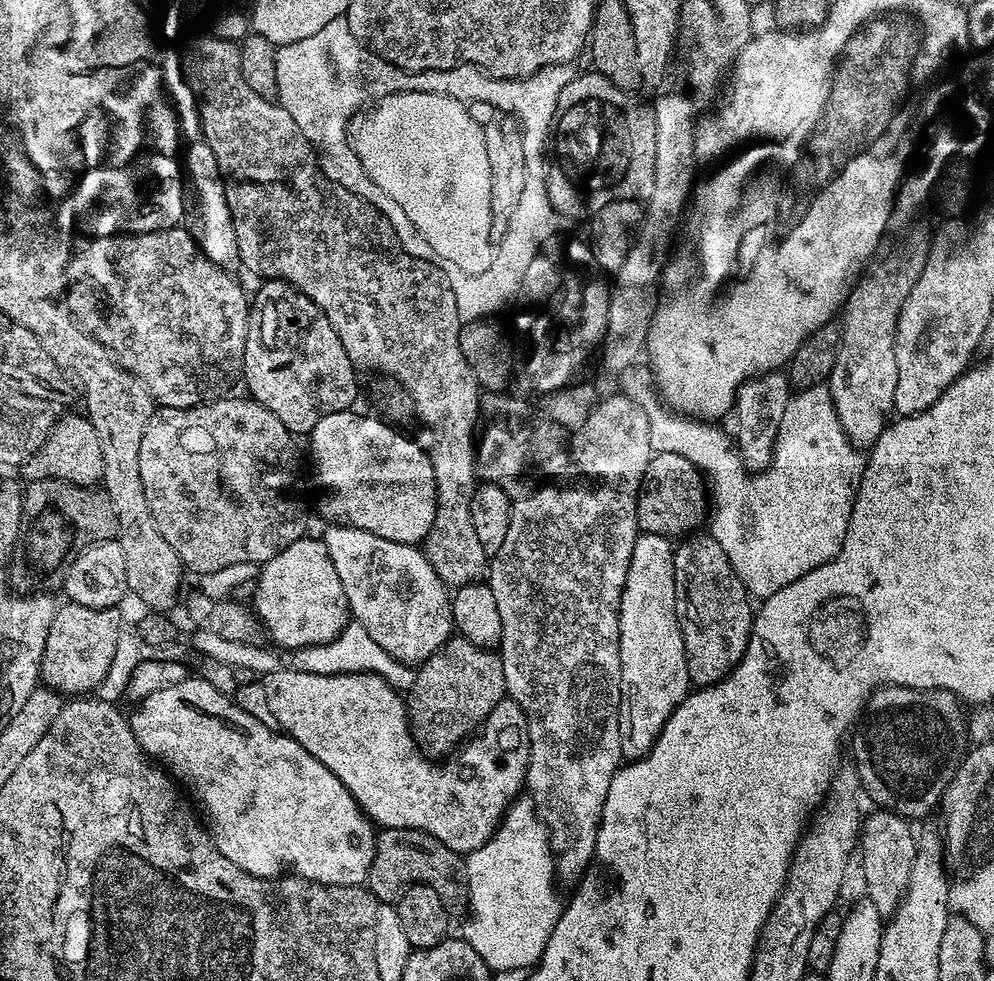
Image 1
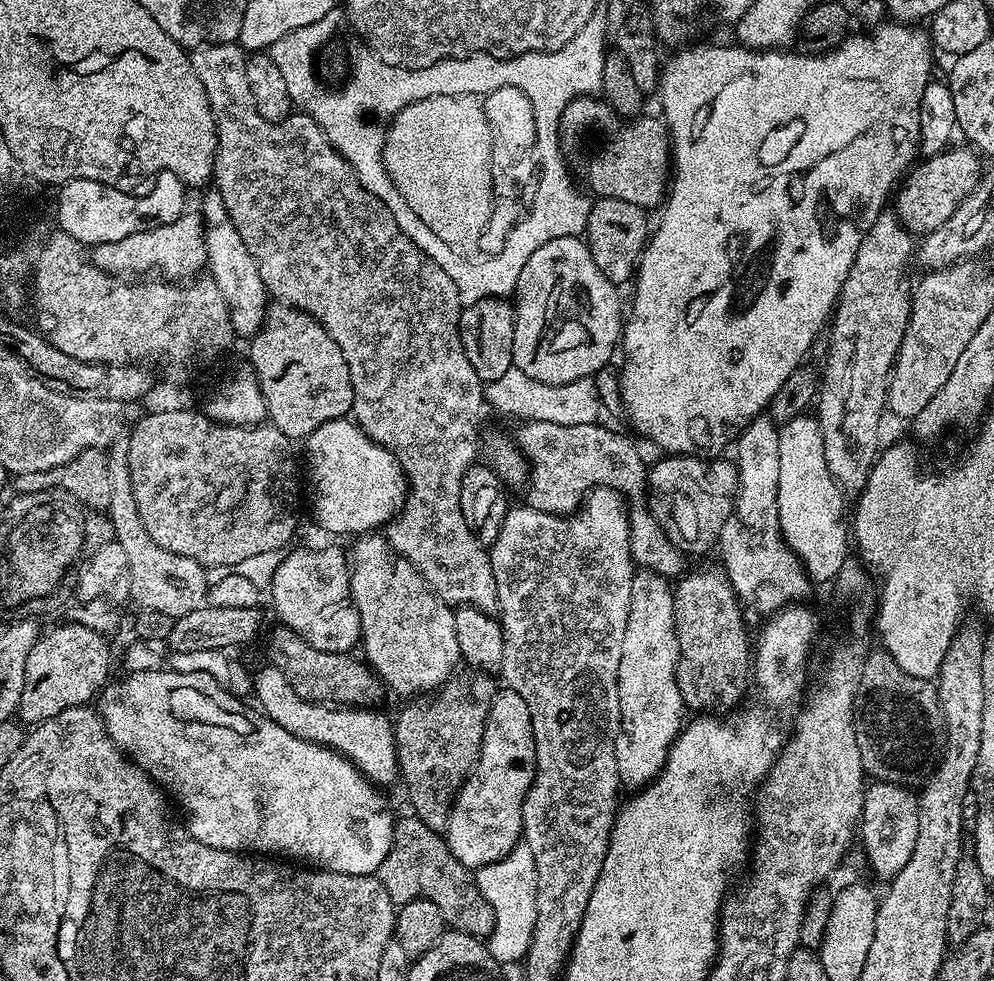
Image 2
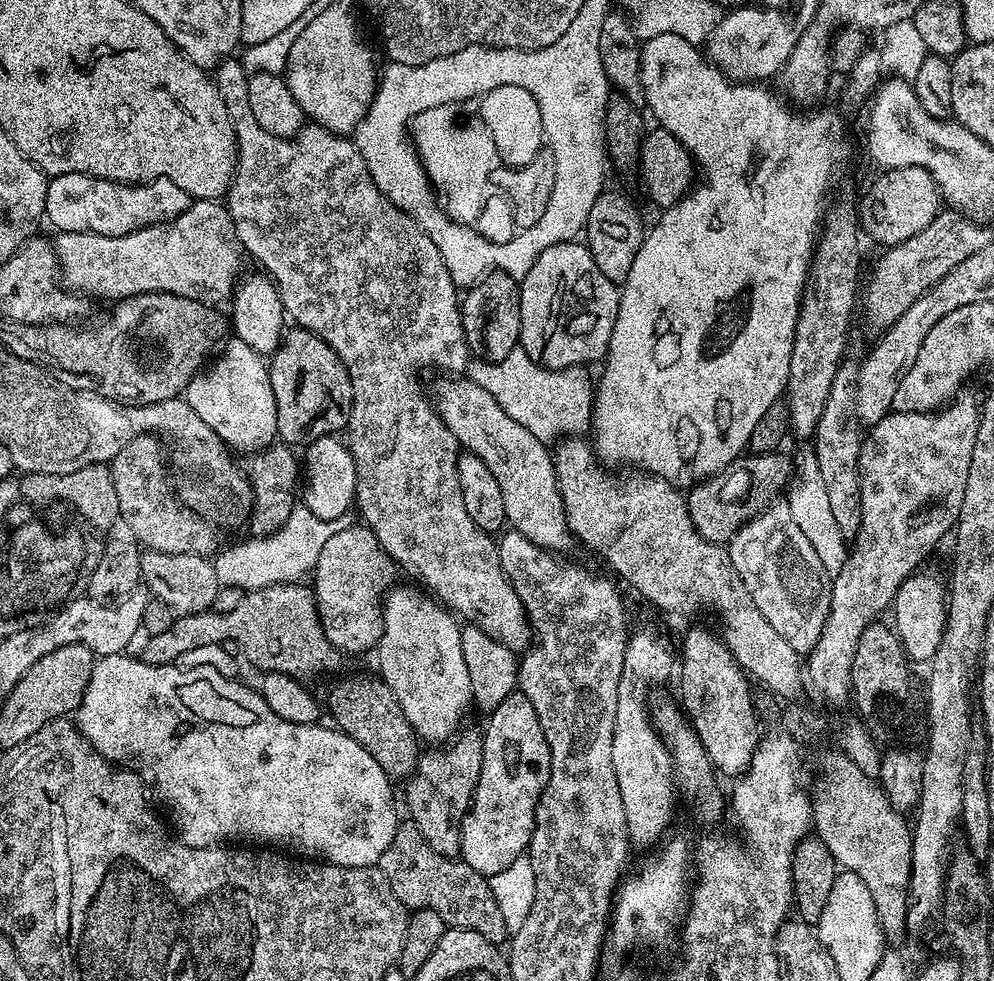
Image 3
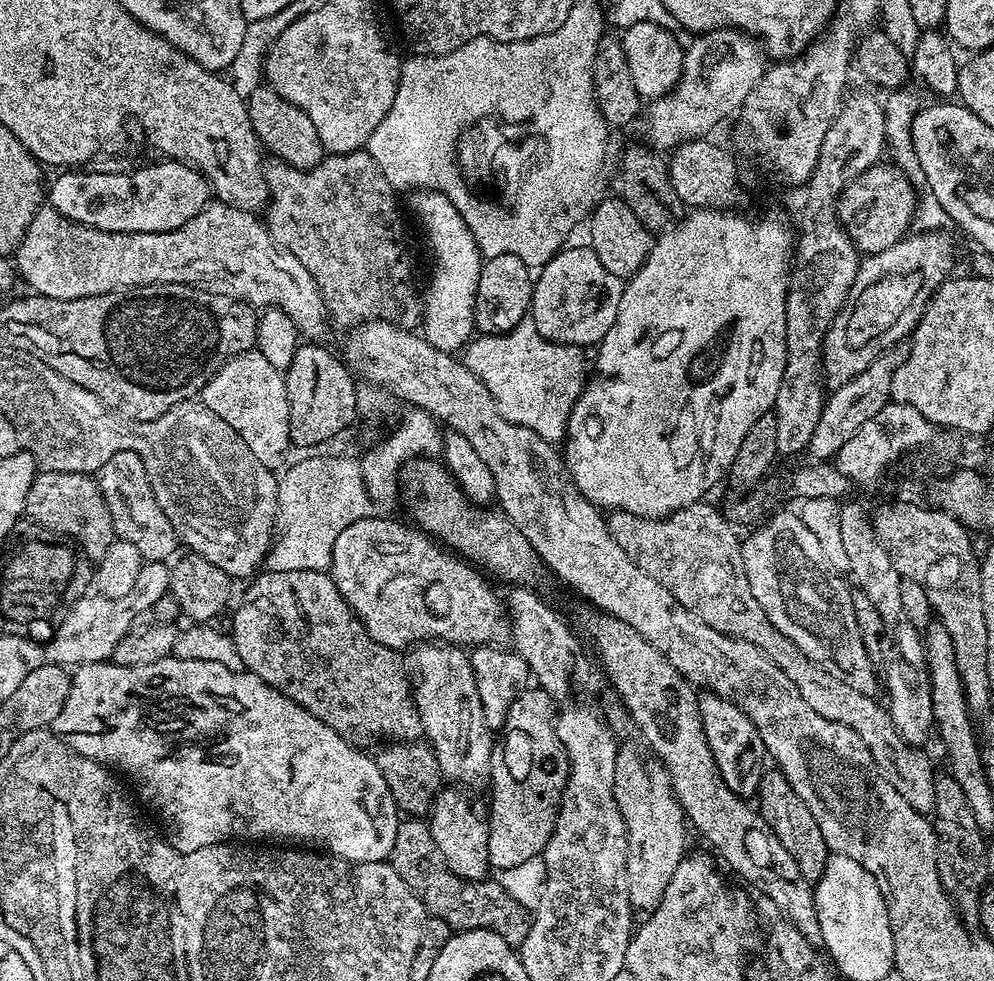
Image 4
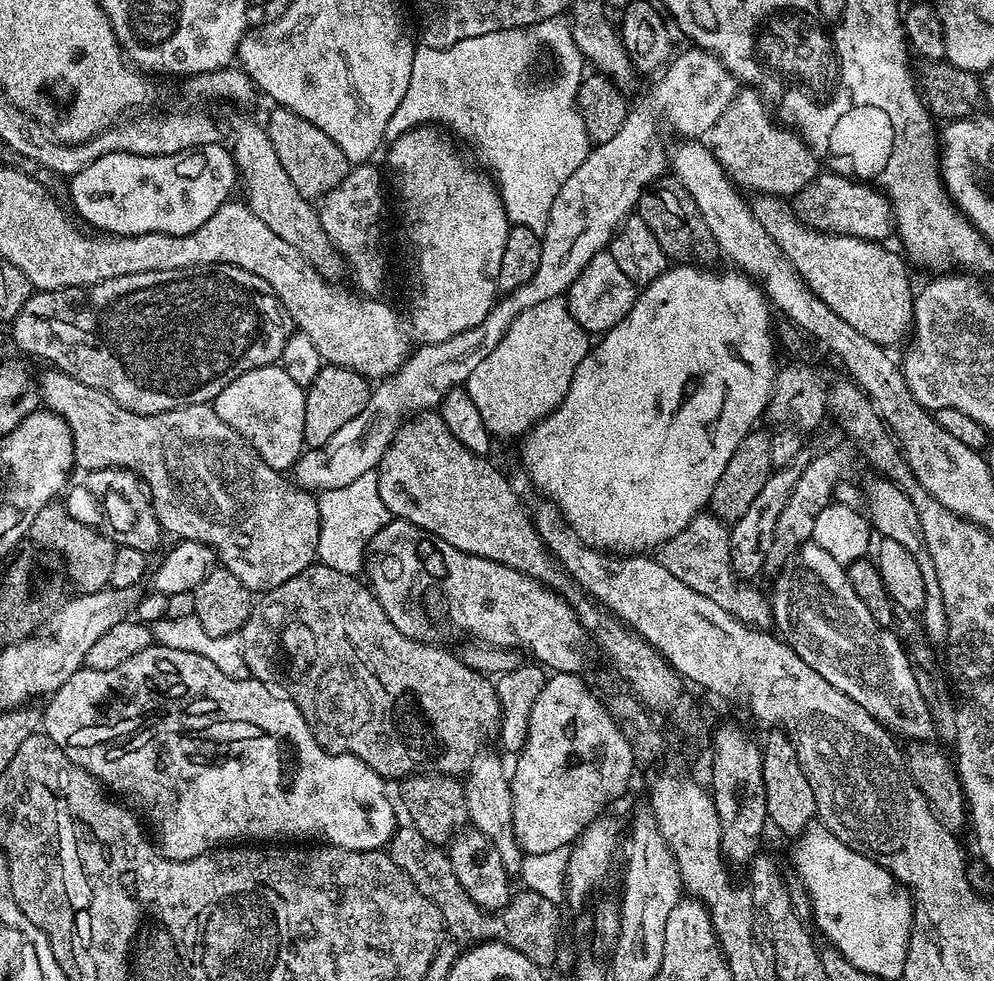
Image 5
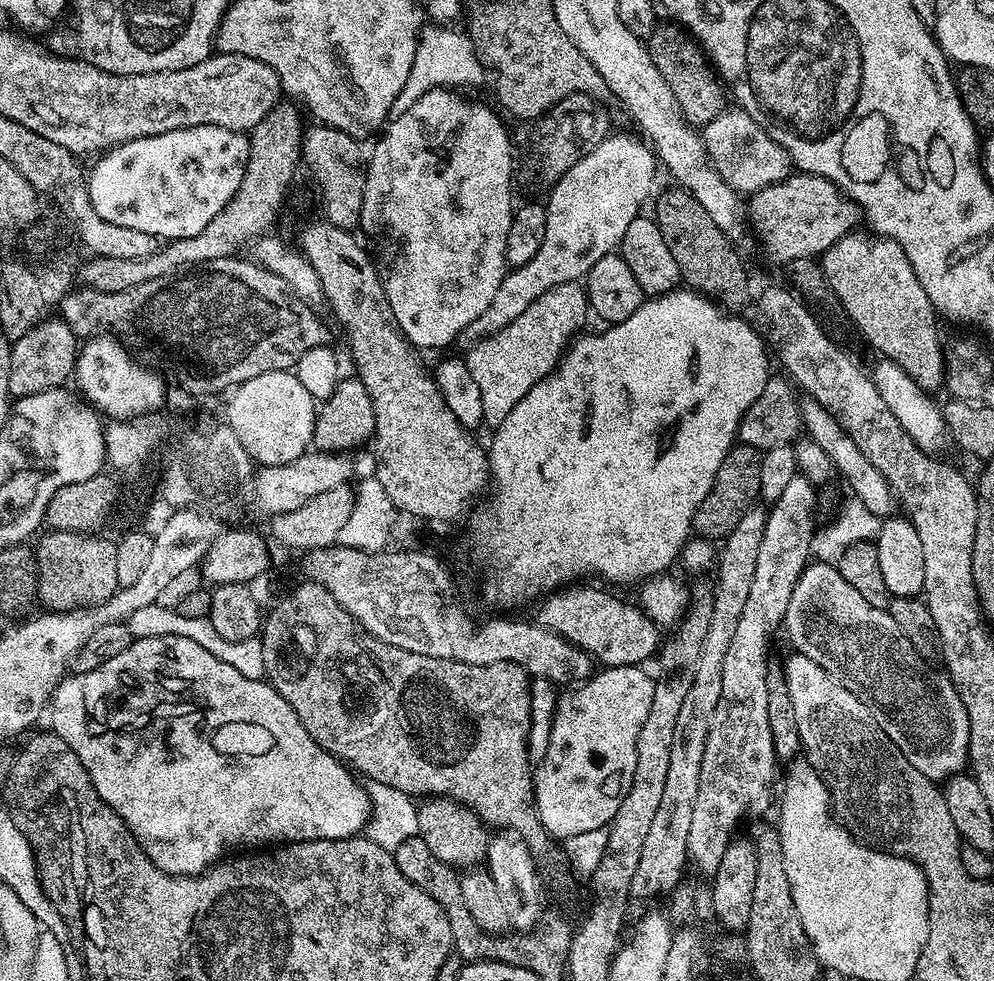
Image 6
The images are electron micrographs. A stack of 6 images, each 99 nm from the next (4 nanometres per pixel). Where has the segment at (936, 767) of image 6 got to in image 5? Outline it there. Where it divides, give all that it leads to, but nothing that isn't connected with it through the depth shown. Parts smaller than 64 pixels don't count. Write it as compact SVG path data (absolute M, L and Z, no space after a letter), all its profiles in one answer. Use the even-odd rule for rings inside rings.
M811 542L804 543L788 557L779 569L776 581L772 584L772 600L770 596L770 616L776 620L775 631L779 639L792 647L794 654L806 662L830 686L842 690L858 706L862 706L873 716L883 728L897 737L905 736L908 742L928 742L936 732L936 724L932 721L934 709L927 705L922 696L921 681L917 678L917 669L914 667L905 645L896 638L895 634L885 625L880 624L854 594L854 586L850 586L845 565L834 562L822 546Z

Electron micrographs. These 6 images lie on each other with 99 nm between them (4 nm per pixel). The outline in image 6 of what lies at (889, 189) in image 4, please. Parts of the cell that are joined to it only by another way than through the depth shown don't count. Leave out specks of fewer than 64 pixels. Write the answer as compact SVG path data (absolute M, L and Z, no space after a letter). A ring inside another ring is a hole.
M808 172L792 174L774 186L766 186L751 197L750 228L760 235L760 244L764 247L764 256L776 264L788 264L791 260L804 260L807 256L823 257L827 248L834 246L843 236L849 235L856 223L861 223L862 212L856 203L843 195L834 182L824 176L811 176Z

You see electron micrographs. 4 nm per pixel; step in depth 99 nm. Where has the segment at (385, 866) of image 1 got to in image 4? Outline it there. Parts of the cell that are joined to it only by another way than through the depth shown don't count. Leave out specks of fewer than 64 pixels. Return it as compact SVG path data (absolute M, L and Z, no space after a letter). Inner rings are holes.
M404 818L400 820L398 830L394 834L394 846L390 862L394 870L398 870L398 878L410 886L410 890L424 903L429 916L442 918L452 929L469 932L475 928L494 930L494 934L502 934L506 942L519 946L526 938L530 923L529 909L523 908L495 879L467 880L458 878L436 855L432 845L432 835L427 823L420 818Z

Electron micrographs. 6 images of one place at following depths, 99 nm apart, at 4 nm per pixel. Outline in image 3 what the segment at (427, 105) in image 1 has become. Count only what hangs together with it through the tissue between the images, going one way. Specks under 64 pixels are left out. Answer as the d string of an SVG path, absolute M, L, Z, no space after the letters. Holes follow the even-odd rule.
M442 104L422 110L415 116L410 125L410 139L416 145L416 154L444 214L448 217L460 216L460 220L472 220L472 216L480 212L484 176L494 176L498 164L492 156L492 140L488 140L484 124L480 124L472 112L464 112L464 108Z

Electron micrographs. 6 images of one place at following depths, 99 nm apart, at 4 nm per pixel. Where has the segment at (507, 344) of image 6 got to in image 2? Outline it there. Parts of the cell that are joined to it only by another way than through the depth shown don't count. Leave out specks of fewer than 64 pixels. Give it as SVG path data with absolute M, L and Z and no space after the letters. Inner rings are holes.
M518 367L507 371L502 378L489 381L485 385L485 401L500 412L514 416L519 421L532 420L555 422L558 425L588 425L600 419L600 392L593 377L578 379L573 383L548 384L530 378Z

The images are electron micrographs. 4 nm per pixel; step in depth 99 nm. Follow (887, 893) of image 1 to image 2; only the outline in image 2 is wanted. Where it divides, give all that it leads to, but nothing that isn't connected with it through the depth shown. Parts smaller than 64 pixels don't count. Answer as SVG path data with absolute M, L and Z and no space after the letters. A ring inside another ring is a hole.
M877 781L872 787L864 794L860 838L863 838L871 868L880 877L891 880L901 872L903 866L906 866L914 852L918 838L919 797L909 787L886 781Z

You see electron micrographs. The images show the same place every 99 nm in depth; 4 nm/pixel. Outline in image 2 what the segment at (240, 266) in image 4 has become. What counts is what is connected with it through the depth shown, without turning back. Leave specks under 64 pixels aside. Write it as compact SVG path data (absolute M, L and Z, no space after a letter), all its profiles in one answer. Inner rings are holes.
M193 210L185 216L177 215L169 224L160 224L157 228L147 228L145 232L130 234L122 238L122 242L93 244L90 248L90 259L94 266L98 266L98 270L108 276L144 278L149 274L159 274L169 282L188 282L199 277L206 268L205 227L203 215Z

